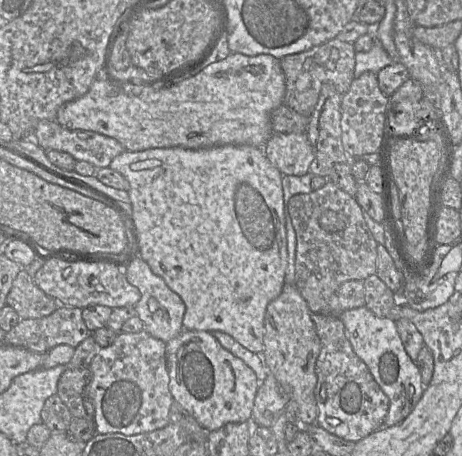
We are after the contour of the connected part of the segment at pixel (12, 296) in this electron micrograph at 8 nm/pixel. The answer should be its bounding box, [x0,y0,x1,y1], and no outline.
[6,268,57,320]

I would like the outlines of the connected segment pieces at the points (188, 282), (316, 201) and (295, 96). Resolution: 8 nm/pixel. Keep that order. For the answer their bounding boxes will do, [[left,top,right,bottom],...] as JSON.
[[108,145,288,355],[288,181,378,315],[280,38,355,117]]

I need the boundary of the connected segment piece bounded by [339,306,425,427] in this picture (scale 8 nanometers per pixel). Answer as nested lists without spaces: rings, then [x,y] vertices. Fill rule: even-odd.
[[[366,306],[346,310],[339,315],[355,354],[367,365],[373,378],[389,398],[389,410],[383,427],[400,424],[415,408],[424,392],[416,363],[407,354],[396,321],[378,317]]]

